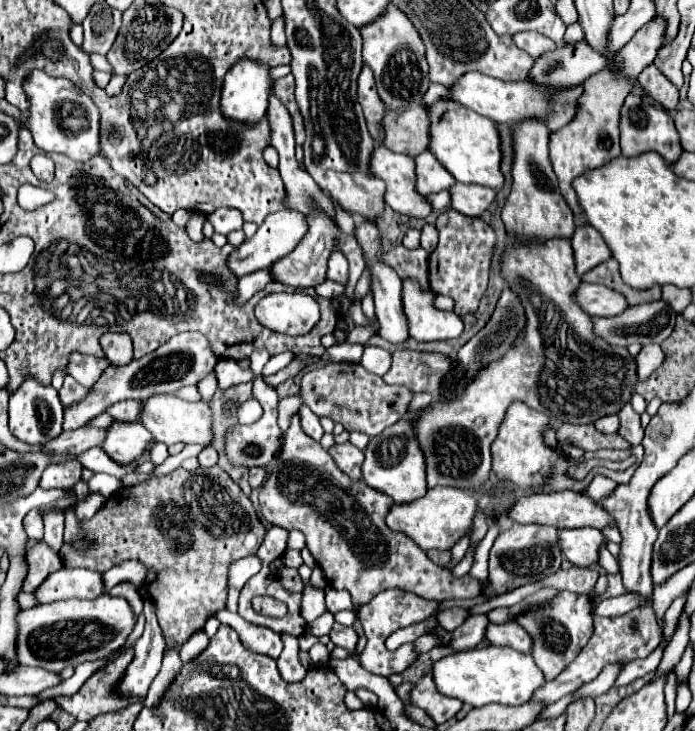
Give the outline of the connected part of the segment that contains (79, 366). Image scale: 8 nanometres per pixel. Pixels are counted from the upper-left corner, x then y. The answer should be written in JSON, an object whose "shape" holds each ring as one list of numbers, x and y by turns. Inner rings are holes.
{"shape":[[77,354,67,370,69,374,83,386,93,386,93,382,97,382,97,378,103,374,105,369,110,365,106,357,96,358,95,356,87,356,87,354]]}

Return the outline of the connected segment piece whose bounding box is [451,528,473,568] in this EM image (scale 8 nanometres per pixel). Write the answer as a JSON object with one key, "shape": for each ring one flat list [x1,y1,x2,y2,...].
{"shape":[[473,528,463,536,463,540,461,542,457,542,455,546,453,546,453,564,451,564,451,568,465,556,465,552,467,552,467,548,469,548,469,540,471,540,471,534,473,534]]}

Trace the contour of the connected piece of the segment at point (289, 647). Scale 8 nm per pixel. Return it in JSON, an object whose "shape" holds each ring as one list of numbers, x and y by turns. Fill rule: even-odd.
{"shape":[[281,634,281,638,283,638,283,644,285,644,285,650,277,658,279,672,281,672,281,676,287,682,297,682,297,680,301,680,307,674,307,670,299,662,299,644,297,644,297,638,289,636,289,634]]}

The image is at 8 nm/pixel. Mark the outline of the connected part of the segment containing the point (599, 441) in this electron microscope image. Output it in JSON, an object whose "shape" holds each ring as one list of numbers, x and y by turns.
{"shape":[[561,424,557,428,559,442,571,442,583,450,599,450,599,448,625,448,631,444,621,434,601,434,593,424]]}

